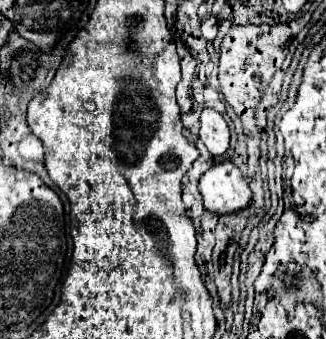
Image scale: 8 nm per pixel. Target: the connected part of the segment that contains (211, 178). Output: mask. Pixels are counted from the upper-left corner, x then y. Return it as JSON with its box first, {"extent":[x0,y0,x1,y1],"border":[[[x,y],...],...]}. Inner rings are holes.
{"extent":[199,160,251,216],"border":[[[229,160],[209,168],[201,176],[199,192],[203,206],[217,216],[245,210],[251,204],[251,188],[241,170]]]}

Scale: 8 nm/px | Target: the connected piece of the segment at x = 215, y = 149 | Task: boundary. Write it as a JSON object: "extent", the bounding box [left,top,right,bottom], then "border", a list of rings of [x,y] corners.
{"extent":[199,108,231,156],"border":[[[205,108],[203,114],[201,114],[199,138],[213,156],[227,154],[231,134],[229,134],[229,126],[227,126],[225,118],[219,112],[215,112],[211,108]]]}

